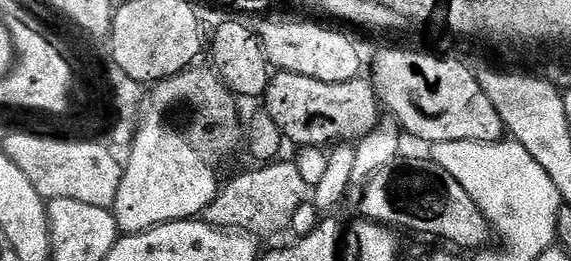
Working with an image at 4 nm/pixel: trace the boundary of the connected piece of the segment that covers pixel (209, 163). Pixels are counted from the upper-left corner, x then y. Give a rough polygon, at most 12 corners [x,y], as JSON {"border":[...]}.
{"border":[[217,71],[149,89],[113,214],[201,217],[244,144]]}

